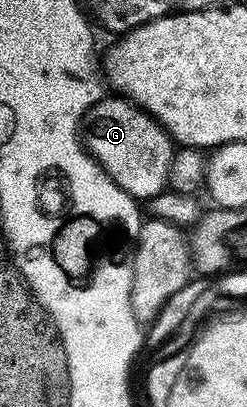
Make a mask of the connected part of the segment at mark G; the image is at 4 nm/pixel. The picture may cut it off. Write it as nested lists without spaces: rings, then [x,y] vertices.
[[[125,97],[101,99],[82,118],[82,141],[89,155],[136,201],[154,199],[170,185],[176,144],[163,127]]]

